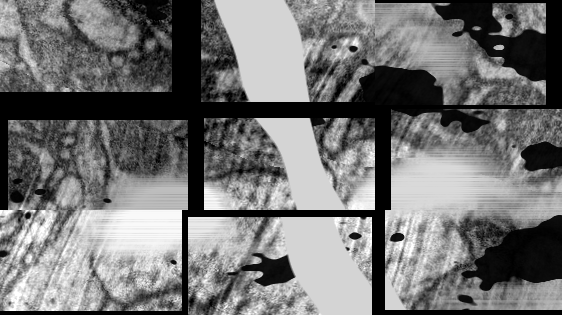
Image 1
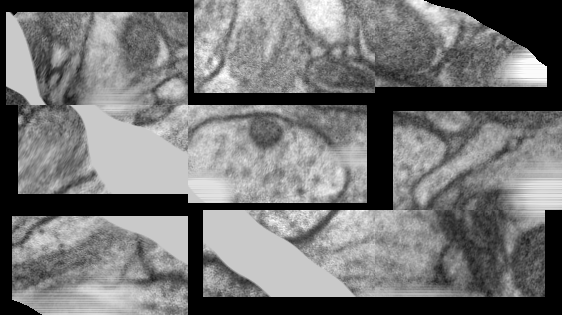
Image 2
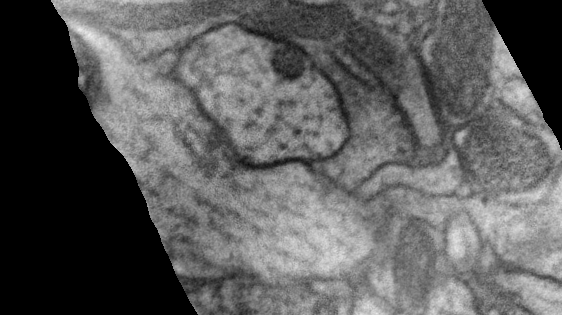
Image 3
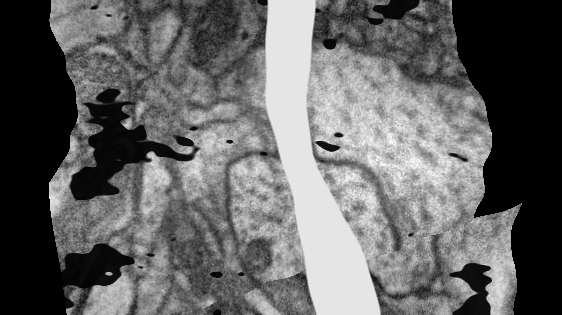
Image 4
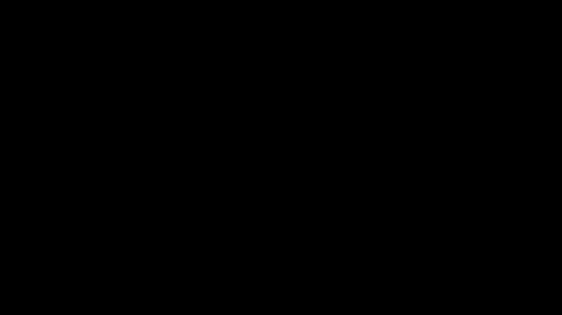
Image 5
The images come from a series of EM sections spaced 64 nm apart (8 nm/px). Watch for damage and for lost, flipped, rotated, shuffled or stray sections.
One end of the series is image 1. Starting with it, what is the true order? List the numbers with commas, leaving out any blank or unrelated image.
1, 2, 3, 4

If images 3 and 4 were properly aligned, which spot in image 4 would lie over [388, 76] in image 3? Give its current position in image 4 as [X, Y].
[175, 206]

